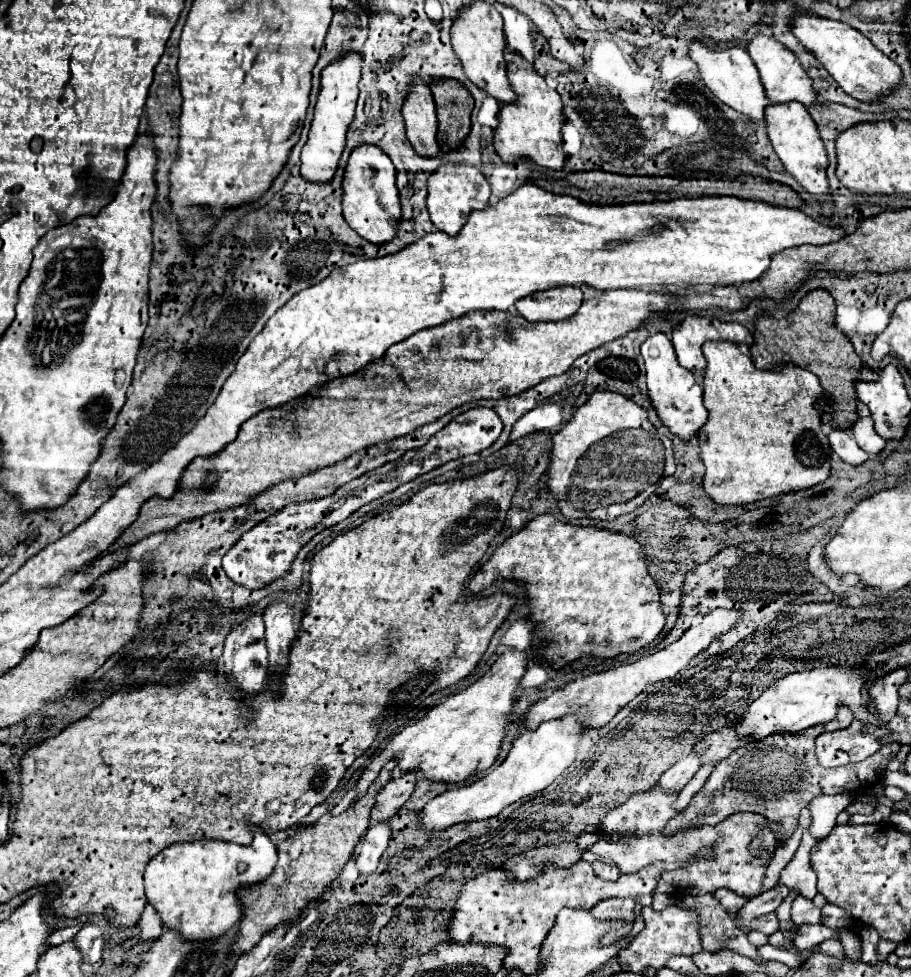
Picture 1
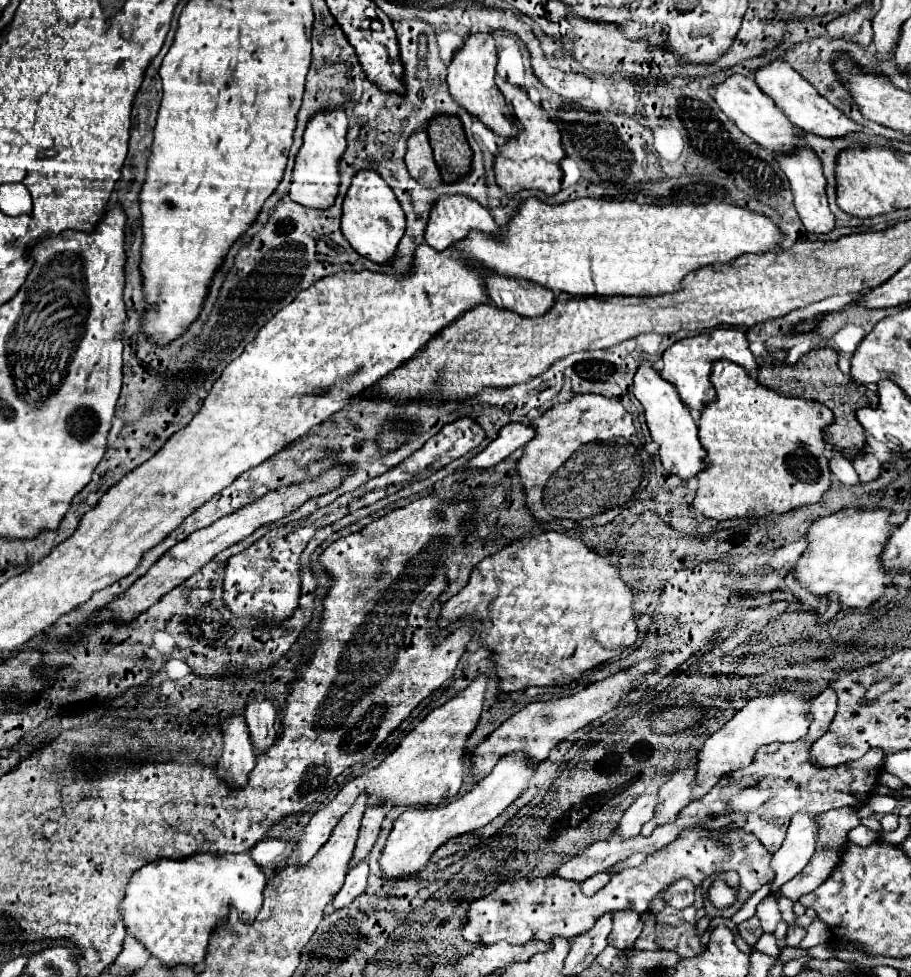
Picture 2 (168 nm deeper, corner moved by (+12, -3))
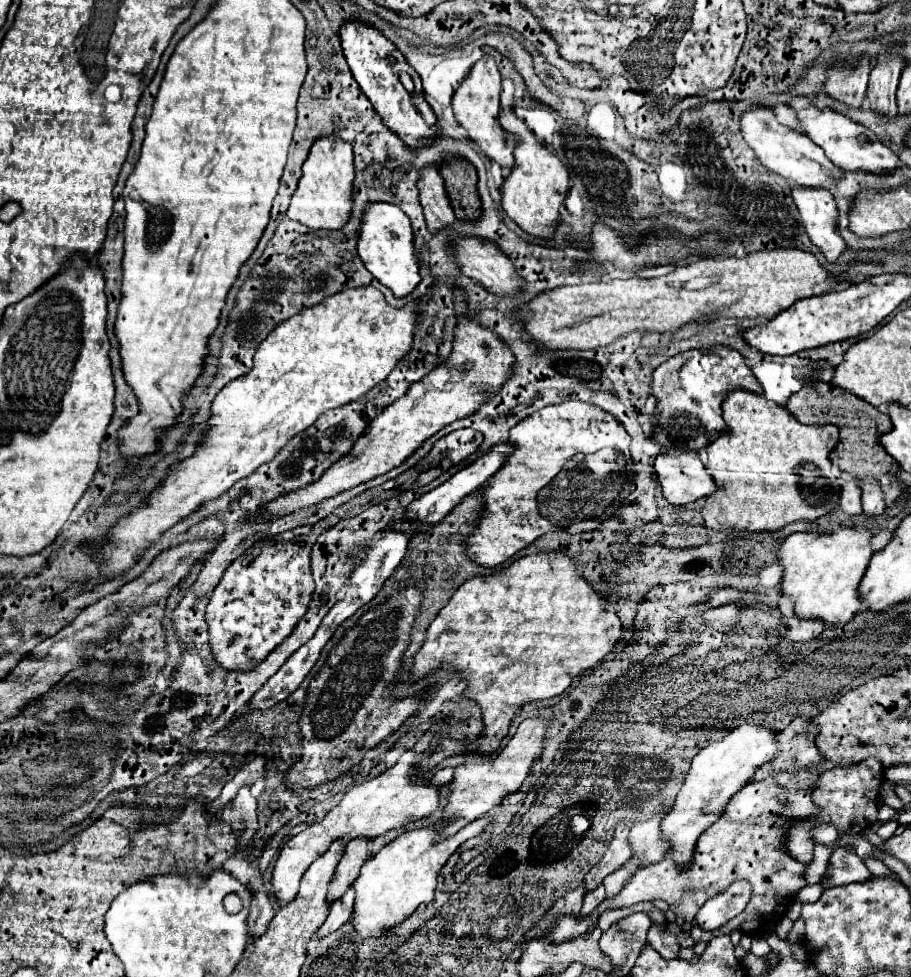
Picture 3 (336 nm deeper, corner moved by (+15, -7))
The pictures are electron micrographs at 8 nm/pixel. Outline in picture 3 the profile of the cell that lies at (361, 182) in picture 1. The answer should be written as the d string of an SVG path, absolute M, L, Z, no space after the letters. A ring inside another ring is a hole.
M373 201L365 205L361 225L357 231L357 253L361 261L365 263L367 271L375 275L377 281L387 285L397 297L409 295L417 283L419 277L419 263L413 251L413 231L409 217L393 203L385 201Z

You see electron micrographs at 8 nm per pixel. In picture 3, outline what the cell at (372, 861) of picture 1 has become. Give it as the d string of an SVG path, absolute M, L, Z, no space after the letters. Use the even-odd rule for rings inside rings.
M349 887L343 897L339 897L335 903L331 903L331 913L329 913L327 921L319 927L317 937L325 937L325 935L337 931L343 923L347 923L351 919L351 915L353 915L353 899L355 899L355 891L353 891L353 887Z

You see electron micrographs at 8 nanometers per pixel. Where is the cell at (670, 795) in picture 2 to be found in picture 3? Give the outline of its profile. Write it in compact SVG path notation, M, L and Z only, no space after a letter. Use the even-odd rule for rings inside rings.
M655 813L651 819L637 821L629 833L629 841L633 843L633 853L639 855L639 867L645 863L657 863L663 859L669 841L663 839L661 821L665 813Z

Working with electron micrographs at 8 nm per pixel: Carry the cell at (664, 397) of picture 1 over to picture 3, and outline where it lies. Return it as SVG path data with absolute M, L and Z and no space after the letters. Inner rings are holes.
M671 447L655 459L657 479L663 495L673 505L685 505L715 491L715 481L707 475L699 453L687 447Z

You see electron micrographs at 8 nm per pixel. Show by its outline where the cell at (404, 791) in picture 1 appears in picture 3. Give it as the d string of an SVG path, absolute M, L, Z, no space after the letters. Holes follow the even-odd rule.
M357 837L353 839L353 843L347 843L345 853L329 883L329 901L339 899L347 891L347 887L359 877L359 871L367 861L367 847L369 841L365 837Z

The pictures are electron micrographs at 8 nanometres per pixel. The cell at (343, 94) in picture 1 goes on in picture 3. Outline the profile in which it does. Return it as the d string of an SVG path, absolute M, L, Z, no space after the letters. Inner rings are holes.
M329 135L315 139L311 145L307 161L303 163L303 175L293 193L291 205L287 209L287 217L295 219L311 229L341 229L345 219L349 219L351 211L351 189L355 179L353 169L353 147L351 143Z

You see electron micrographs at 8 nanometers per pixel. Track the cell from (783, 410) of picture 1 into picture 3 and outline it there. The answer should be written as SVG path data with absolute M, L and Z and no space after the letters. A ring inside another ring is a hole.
M733 389L723 401L723 419L727 431L721 431L719 437L707 443L707 471L717 483L717 491L705 497L703 519L709 529L737 529L737 531L777 531L799 519L817 519L829 511L829 503L821 507L809 507L801 487L797 487L797 471L809 463L817 471L831 471L829 451L839 441L839 429L835 425L801 425L785 407L765 399L753 391Z

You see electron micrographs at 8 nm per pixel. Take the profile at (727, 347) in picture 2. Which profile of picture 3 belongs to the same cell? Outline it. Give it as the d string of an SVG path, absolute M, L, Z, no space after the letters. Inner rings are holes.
M715 345L715 353L707 349L689 349L679 355L673 355L665 363L661 363L653 373L651 393L657 397L657 425L653 425L655 443L665 447L681 445L699 451L709 443L709 439L717 437L723 429L721 403L727 391L747 389L753 393L763 393L761 383L747 367L743 355L727 345ZM683 417L685 425L675 425L675 421Z

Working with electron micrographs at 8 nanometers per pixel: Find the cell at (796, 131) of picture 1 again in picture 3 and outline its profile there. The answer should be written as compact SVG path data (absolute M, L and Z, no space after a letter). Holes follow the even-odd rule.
M793 187L793 201L809 239L823 251L827 261L835 261L847 247L837 229L837 207L825 187Z

